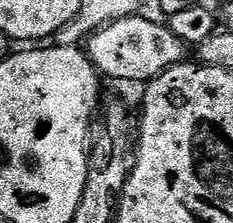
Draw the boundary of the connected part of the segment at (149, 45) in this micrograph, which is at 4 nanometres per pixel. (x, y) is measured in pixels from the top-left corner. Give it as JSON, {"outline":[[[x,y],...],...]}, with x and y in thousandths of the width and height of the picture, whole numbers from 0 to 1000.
{"outline":[[[601,76],[489,90],[472,112],[429,121],[373,175],[369,238],[416,332],[451,354],[502,350],[515,368],[631,377],[730,300],[777,291],[794,274],[794,197],[764,179],[764,161],[747,161],[721,112],[700,94],[648,99],[635,81]]]}

